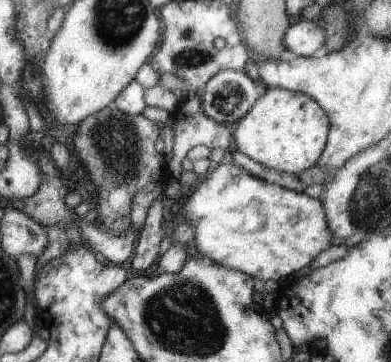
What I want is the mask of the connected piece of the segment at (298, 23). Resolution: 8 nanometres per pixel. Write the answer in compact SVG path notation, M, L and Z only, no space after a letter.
M294 19L282 37L285 50L300 57L310 57L324 45L324 29L316 21Z

